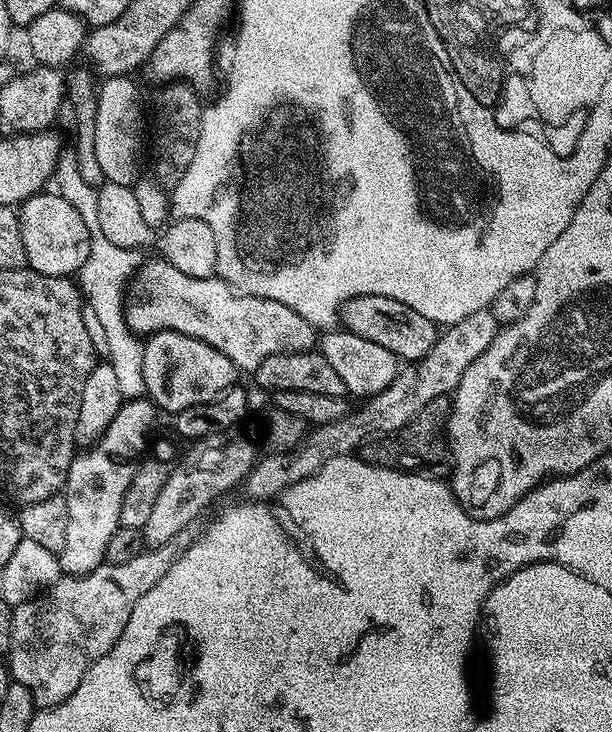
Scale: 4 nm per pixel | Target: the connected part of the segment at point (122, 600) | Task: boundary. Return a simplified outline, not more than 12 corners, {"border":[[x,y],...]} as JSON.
{"border":[[198,538],[61,575],[12,610],[11,679],[66,702]]}

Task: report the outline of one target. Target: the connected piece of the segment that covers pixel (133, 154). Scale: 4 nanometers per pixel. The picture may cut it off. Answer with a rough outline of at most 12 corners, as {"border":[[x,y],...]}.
{"border":[[128,76],[98,88],[105,181],[137,181],[146,112]]}

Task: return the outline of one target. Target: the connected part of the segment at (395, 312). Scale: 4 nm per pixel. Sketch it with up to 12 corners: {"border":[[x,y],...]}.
{"border":[[359,296],[339,321],[400,362],[436,345],[426,314],[385,296]]}

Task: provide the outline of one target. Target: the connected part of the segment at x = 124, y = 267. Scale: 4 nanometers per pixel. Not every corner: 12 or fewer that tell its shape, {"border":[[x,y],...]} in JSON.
{"border":[[68,184],[90,230],[78,287],[126,398],[145,395],[141,337],[126,319],[137,249],[108,242],[98,200]]}

